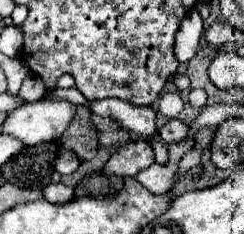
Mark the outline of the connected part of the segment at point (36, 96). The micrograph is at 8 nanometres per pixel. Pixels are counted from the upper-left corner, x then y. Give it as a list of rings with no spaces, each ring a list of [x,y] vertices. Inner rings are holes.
[[[28,74],[26,80],[22,82],[22,88],[18,92],[26,102],[32,102],[32,100],[40,100],[44,94],[46,94],[46,86],[44,82],[36,76],[36,74]]]

